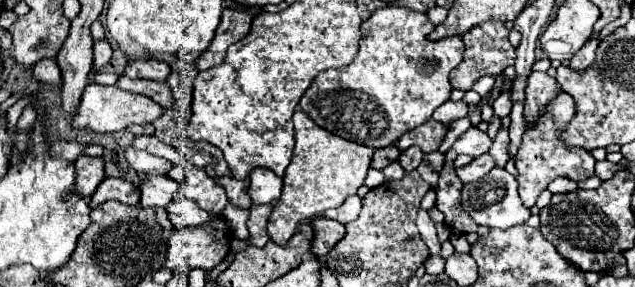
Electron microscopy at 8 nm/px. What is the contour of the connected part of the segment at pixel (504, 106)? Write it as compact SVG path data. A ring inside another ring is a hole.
M511 84L508 91L501 93L492 104L494 114L500 118L508 116L512 109L510 100L510 90L512 90L512 88L513 84Z

